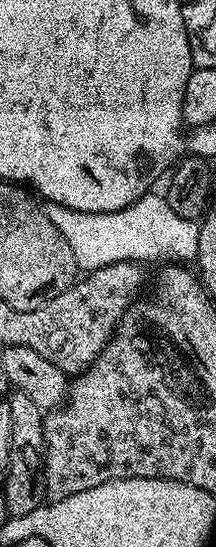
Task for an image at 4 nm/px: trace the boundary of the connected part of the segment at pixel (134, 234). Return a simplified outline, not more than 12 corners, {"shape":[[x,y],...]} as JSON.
{"shape":[[162,194],[113,213],[47,203],[76,268],[198,260]]}

